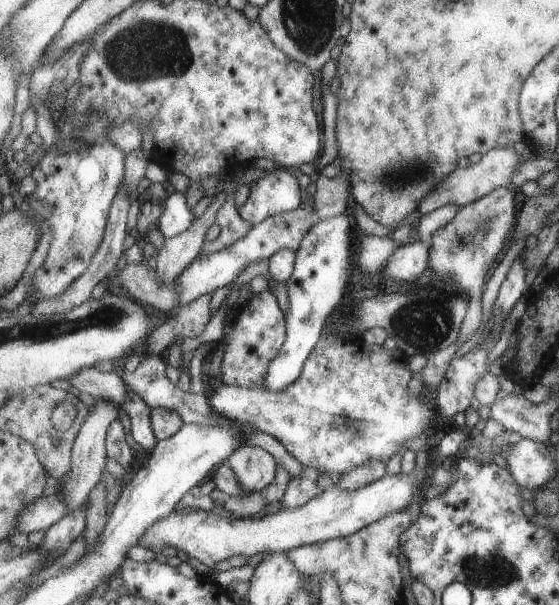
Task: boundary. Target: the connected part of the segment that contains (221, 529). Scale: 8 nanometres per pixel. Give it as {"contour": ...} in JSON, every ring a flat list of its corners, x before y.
{"contour":[[401,470,393,476,386,475,360,489,332,487,298,509,281,508,275,513,266,513,264,517,256,519,224,517,220,515,219,509,207,512,196,509,186,514,172,511,170,515,166,515,166,519,158,519,158,523,152,523,152,527,144,533,138,545,154,553,163,552,166,547,173,547,200,559,208,567,214,567,220,561,236,555,252,557,266,551,287,552,298,547,352,535,394,511,407,509,416,491,420,491,420,485,416,485,416,475]]}

